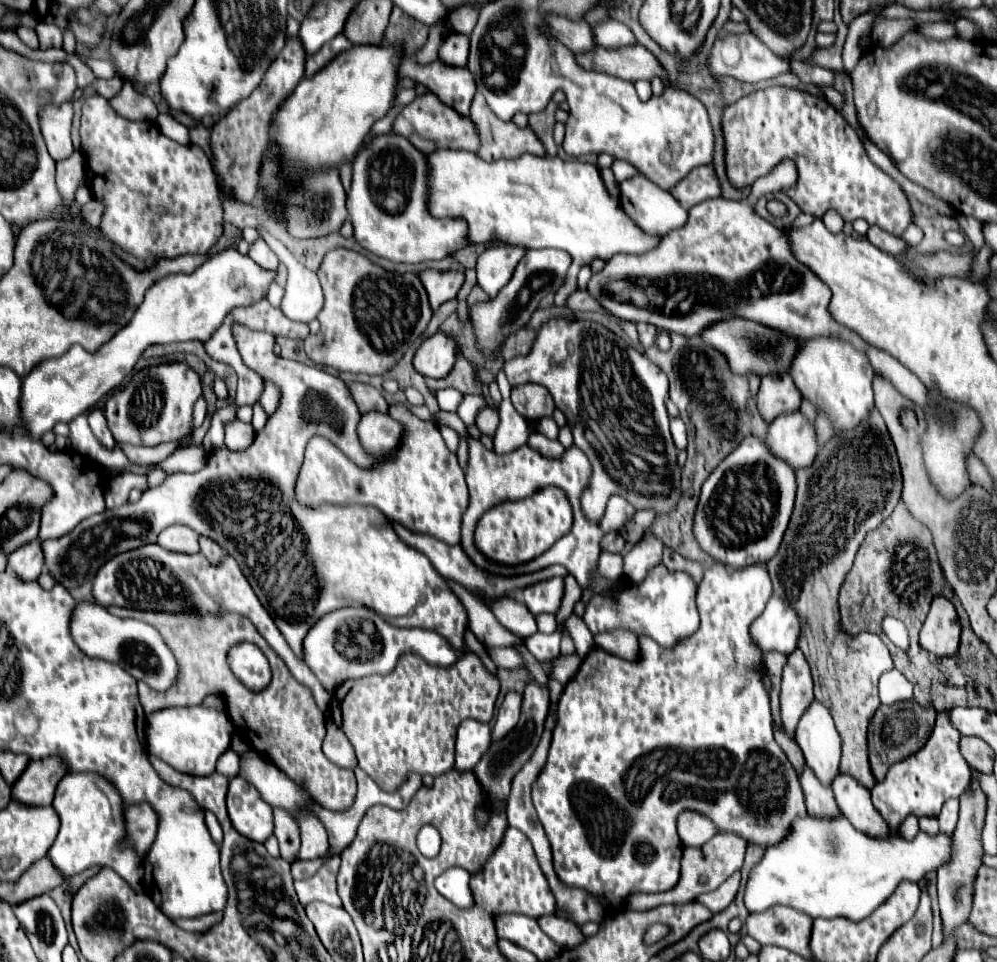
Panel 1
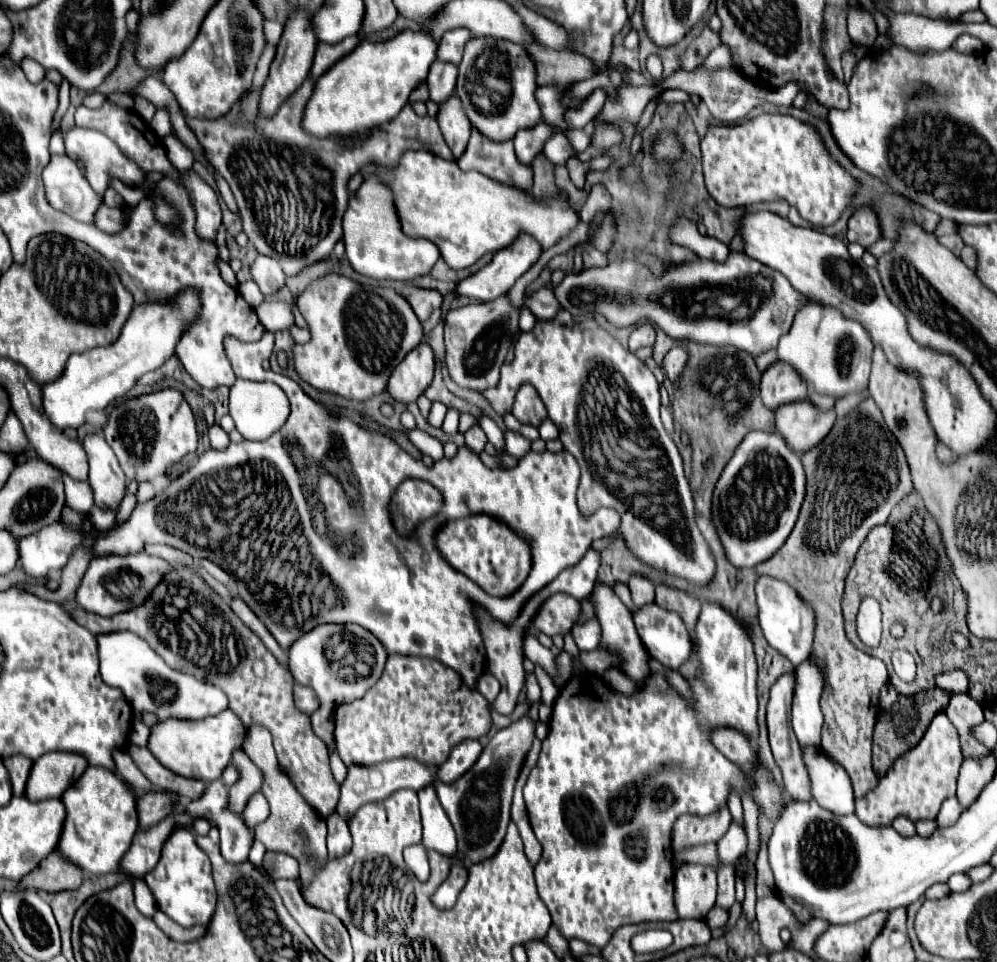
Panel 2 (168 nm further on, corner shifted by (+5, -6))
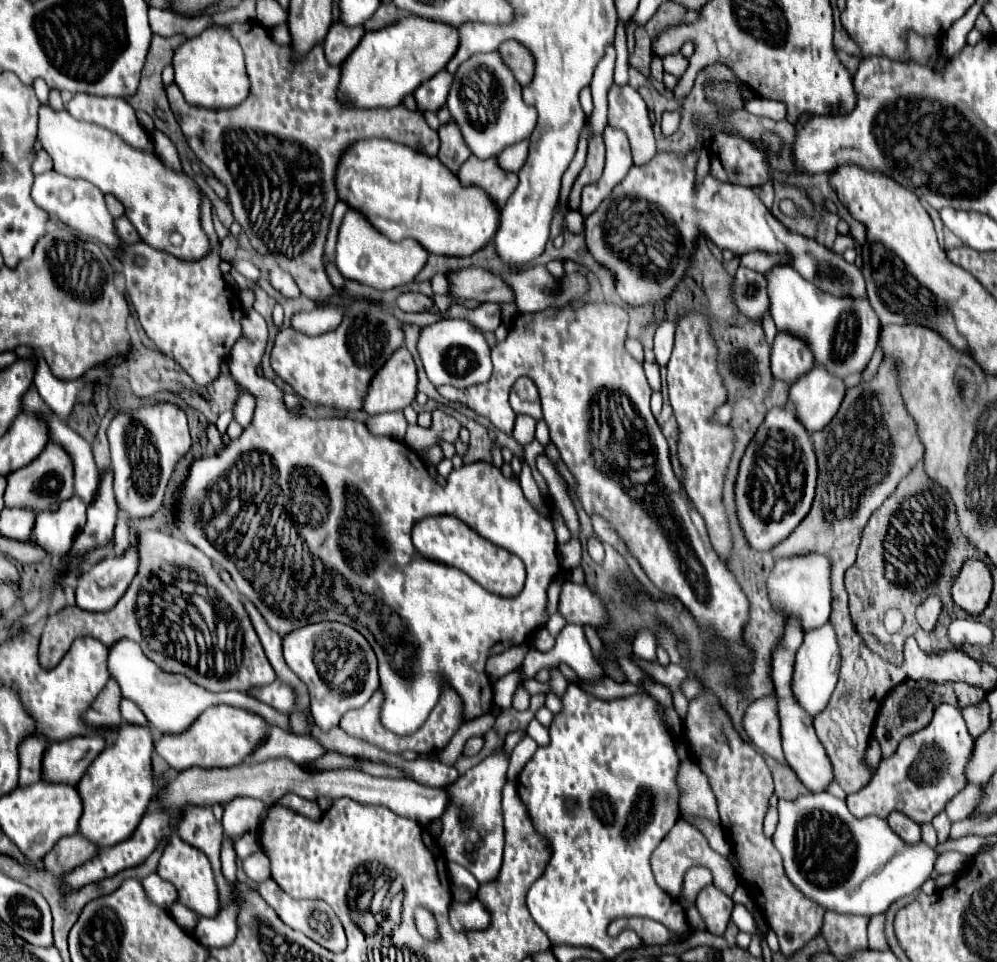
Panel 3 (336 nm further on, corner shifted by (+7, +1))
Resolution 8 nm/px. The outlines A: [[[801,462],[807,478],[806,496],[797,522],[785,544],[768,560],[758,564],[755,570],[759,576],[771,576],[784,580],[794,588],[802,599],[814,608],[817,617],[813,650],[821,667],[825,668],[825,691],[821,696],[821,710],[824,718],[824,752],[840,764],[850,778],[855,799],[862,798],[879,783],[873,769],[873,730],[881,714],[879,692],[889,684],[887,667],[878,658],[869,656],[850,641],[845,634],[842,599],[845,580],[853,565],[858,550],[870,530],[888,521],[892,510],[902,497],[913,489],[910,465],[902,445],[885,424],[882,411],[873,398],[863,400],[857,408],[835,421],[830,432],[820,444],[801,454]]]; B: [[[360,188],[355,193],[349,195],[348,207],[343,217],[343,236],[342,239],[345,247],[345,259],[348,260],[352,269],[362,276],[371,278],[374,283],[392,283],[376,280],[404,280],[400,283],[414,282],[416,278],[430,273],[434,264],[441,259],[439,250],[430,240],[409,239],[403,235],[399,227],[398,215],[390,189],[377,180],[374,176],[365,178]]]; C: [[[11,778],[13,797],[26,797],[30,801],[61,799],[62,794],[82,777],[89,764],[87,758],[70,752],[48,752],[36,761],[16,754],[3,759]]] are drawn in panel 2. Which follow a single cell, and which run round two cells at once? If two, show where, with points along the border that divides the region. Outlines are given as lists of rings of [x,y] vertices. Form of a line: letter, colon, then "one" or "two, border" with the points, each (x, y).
A: one
B: one
C: two, border (34, 761), (27, 777), (24, 791), (25, 796)

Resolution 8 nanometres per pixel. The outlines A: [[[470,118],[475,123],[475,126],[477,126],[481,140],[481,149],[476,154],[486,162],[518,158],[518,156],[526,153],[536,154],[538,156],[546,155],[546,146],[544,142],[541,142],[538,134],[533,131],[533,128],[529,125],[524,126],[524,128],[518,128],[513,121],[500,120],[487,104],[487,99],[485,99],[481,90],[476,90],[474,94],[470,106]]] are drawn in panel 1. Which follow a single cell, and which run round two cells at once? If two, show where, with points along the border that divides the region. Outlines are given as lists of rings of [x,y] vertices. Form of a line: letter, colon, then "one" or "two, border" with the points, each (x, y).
A: one

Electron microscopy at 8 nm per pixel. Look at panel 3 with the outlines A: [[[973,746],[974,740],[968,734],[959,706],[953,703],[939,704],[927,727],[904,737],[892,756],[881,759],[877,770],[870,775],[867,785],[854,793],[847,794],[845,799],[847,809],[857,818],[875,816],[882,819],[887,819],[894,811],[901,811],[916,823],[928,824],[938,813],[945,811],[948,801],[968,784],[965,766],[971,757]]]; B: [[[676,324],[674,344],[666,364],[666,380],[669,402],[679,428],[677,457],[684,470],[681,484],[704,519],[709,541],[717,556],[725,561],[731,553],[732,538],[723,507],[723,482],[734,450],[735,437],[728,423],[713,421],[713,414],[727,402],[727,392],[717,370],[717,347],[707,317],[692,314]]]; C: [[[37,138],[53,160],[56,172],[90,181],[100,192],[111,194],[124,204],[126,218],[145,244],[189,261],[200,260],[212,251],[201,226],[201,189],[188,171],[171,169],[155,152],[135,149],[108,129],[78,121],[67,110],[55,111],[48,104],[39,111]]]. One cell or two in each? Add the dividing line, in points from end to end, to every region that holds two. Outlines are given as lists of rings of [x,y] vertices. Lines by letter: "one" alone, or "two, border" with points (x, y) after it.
A: one
B: one
C: one

